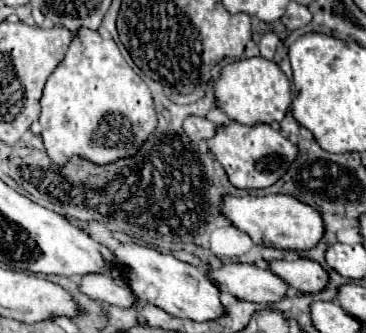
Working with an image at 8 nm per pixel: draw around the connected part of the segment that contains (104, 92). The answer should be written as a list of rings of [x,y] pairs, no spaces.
[[[81,28],[67,54],[65,60],[55,68],[49,76],[43,96],[41,96],[41,116],[39,122],[43,126],[41,138],[47,156],[57,164],[67,164],[71,156],[81,156],[93,164],[111,164],[113,160],[135,156],[141,144],[155,132],[157,128],[157,112],[153,108],[153,98],[147,84],[129,68],[125,58],[121,56],[117,44],[111,38],[103,38],[99,32]]]

